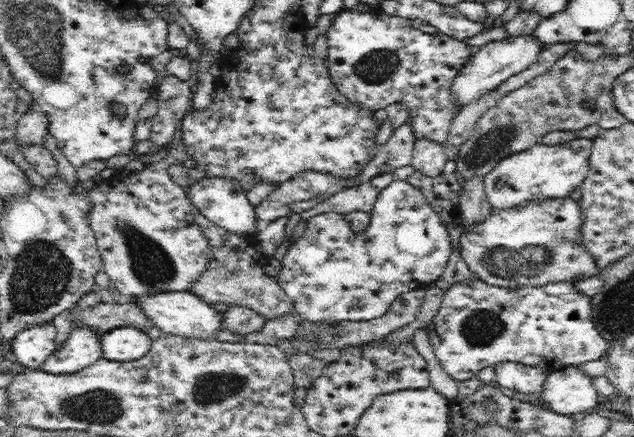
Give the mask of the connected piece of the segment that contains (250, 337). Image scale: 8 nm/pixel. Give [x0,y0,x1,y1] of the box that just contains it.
[242,179,450,345]

